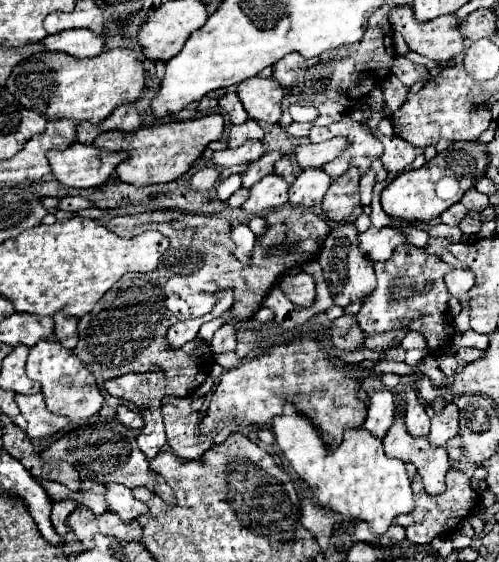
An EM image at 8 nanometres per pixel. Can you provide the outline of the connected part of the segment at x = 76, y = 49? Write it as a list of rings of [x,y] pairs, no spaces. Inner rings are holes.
[[[65,30],[61,34],[47,36],[43,46],[49,52],[65,52],[73,58],[91,58],[103,52],[105,40],[91,30]]]

